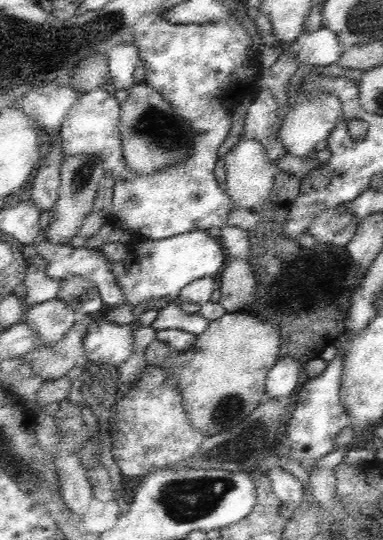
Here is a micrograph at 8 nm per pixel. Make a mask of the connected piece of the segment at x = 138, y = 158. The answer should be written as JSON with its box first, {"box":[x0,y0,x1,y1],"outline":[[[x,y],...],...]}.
{"box":[118,82,195,173],"outline":[[[139,82],[128,89],[128,98],[124,103],[118,105],[118,116],[123,155],[129,167],[135,173],[138,173],[138,171],[140,173],[154,173],[160,167],[180,165],[180,163],[184,163],[184,160],[190,157],[195,134],[192,126],[184,118],[176,115],[162,95],[152,89],[146,82]]]}

